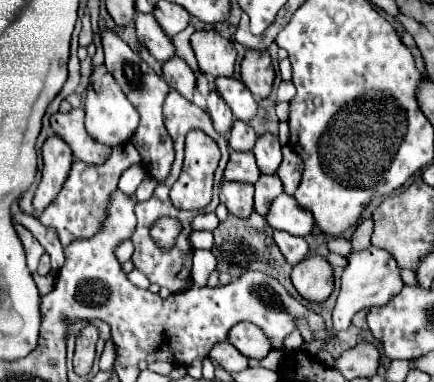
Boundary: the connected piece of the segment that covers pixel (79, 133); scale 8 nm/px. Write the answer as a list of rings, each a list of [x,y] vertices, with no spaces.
[[[74,108],[68,114],[54,114],[50,118],[52,130],[72,148],[76,160],[86,164],[104,164],[110,156],[110,146],[100,146],[100,142],[92,140],[84,130],[84,110]]]

